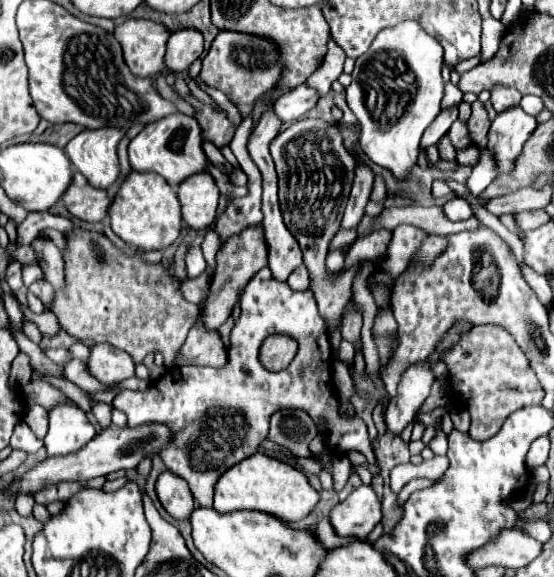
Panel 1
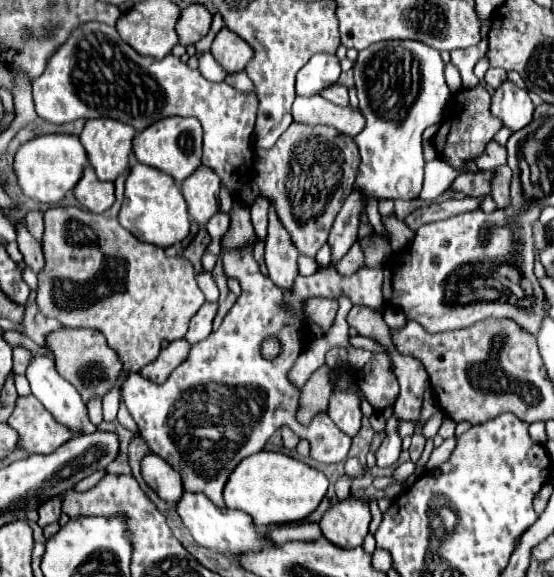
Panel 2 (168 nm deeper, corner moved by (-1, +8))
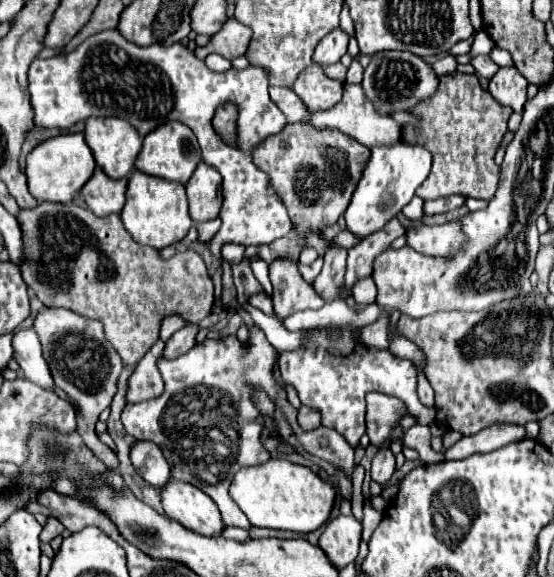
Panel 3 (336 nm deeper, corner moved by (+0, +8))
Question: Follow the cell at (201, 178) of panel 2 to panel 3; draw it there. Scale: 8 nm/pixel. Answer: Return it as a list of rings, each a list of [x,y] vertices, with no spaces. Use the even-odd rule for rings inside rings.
[[[200,162],[194,170],[194,176],[186,182],[186,194],[190,204],[190,218],[194,222],[214,220],[222,206],[222,192],[220,192],[222,176],[210,168],[208,164]]]

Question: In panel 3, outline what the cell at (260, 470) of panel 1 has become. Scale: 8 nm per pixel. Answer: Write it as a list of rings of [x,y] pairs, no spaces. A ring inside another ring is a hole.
[[[270,458],[266,464],[238,470],[230,486],[230,498],[248,516],[252,526],[292,532],[312,532],[322,526],[330,516],[334,496],[336,488],[316,472],[280,458]]]

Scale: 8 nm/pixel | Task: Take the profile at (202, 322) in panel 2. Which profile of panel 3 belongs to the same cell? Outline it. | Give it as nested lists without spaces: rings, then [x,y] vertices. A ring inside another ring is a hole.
[[[186,324],[184,328],[180,328],[178,332],[172,334],[172,338],[166,342],[166,350],[164,350],[164,358],[178,358],[182,354],[186,354],[194,344],[196,344],[196,334],[198,334],[200,326],[198,324]]]

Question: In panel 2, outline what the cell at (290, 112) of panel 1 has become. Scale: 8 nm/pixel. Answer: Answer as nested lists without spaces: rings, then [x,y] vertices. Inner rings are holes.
[[[315,54],[297,74],[297,94],[313,96],[319,94],[321,88],[337,82],[341,74],[339,58],[335,54]]]

